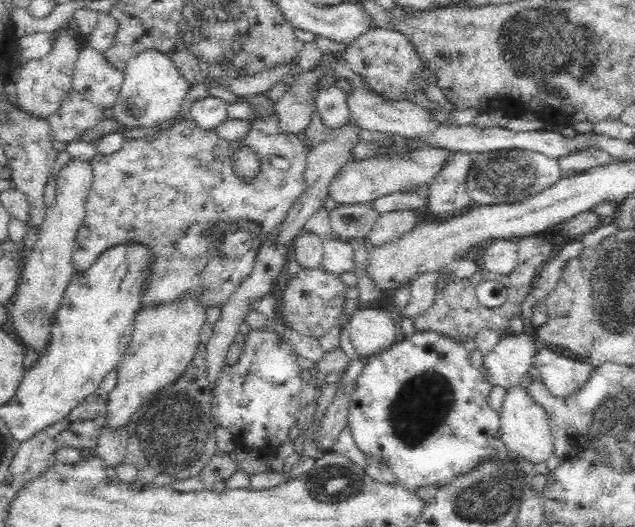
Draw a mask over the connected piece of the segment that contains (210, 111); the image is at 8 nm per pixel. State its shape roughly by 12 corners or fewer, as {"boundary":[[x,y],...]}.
{"boundary":[[209,95],[196,99],[188,115],[202,129],[227,120],[229,103]]}

